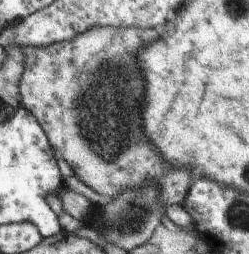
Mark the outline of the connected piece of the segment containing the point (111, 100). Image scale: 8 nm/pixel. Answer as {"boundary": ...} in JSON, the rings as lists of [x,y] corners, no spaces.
{"boundary":[[[93,26],[65,41],[23,47],[24,62],[18,92],[21,105],[35,117],[51,147],[76,172],[81,183],[108,198],[123,190],[156,184],[156,201],[165,208],[171,203],[180,203],[190,179],[195,177],[195,170],[171,168],[139,135],[139,101],[143,99],[143,81],[135,65],[135,56],[146,46],[145,43],[151,43],[157,37],[159,35],[153,29]]]}

